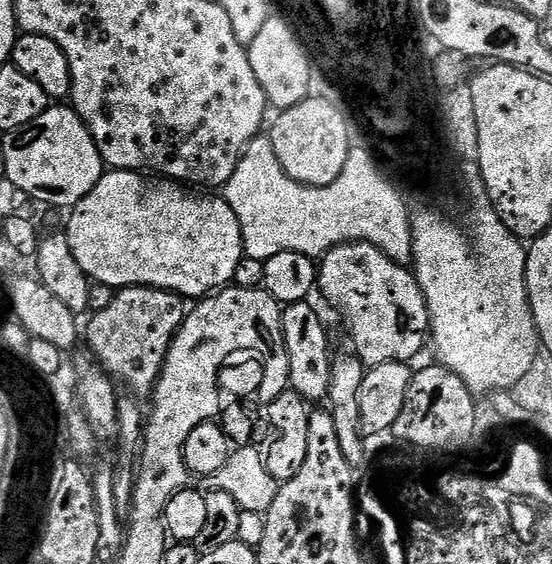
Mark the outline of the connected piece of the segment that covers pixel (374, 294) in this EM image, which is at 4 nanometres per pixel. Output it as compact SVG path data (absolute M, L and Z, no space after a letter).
M343 242L322 255L318 262L318 274L329 304L344 317L348 325L348 334L352 337L351 349L363 360L365 367L395 362L411 363L412 357L426 346L430 334L428 305L416 283L415 273L409 267L398 265L368 242Z

